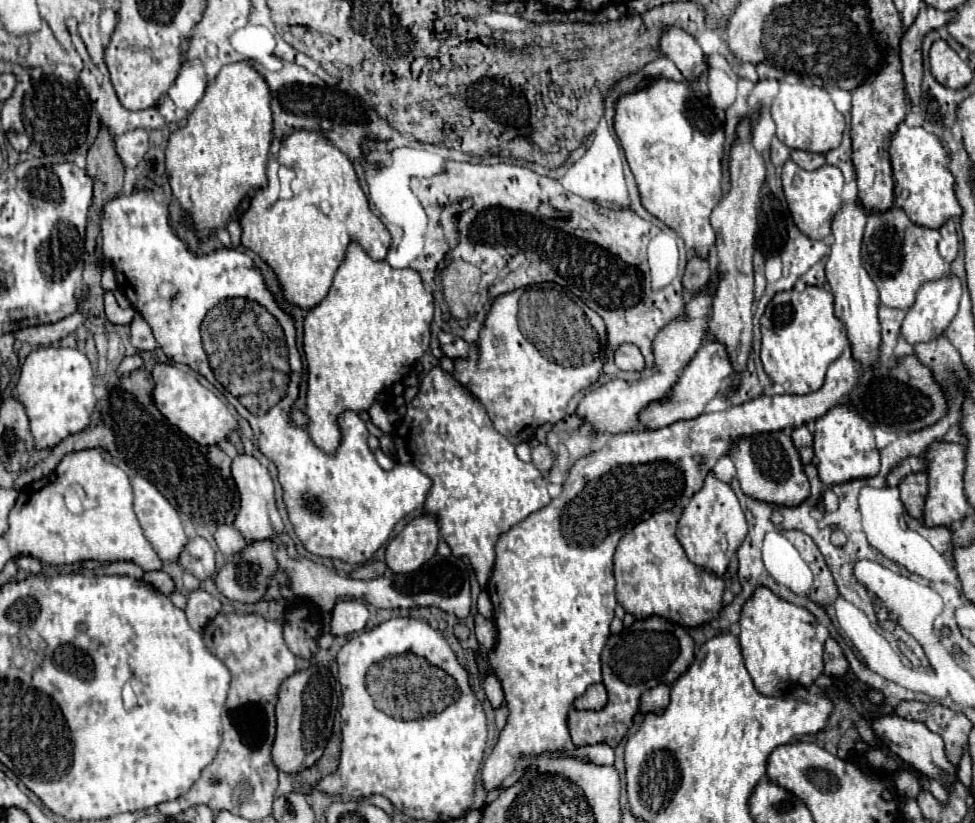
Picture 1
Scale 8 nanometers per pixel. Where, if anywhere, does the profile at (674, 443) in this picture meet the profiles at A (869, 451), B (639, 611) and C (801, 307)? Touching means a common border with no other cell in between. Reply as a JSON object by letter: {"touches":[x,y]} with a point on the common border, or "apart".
{"A":{"touches":[831,407]},"B":{"touches":[613,560]},"C":{"touches":[824,377]}}

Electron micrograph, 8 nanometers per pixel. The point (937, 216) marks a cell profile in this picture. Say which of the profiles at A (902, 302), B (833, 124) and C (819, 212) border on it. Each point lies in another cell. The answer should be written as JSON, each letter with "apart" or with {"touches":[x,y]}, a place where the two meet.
{"A":{"touches":[912,220]},"B":"apart","C":"apart"}

